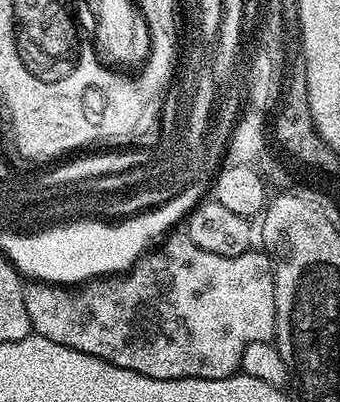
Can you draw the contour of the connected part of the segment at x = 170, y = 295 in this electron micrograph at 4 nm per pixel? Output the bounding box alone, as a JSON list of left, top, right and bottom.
[23,234,275,380]

